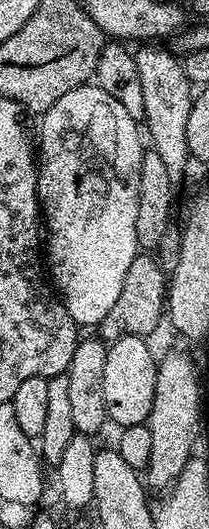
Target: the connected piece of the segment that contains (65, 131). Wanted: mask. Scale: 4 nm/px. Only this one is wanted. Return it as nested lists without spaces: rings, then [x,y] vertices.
[[[99,85],[76,87],[71,89],[71,93],[63,93],[63,97],[59,97],[59,101],[55,101],[55,105],[51,105],[51,109],[44,111],[40,119],[41,143],[39,139],[37,198],[41,200],[43,227],[47,232],[47,271],[55,284],[55,290],[61,302],[65,304],[67,313],[71,313],[73,320],[82,328],[96,328],[103,321],[103,317],[107,317],[107,313],[111,313],[111,305],[115,305],[119,293],[123,293],[123,281],[127,277],[127,269],[131,269],[131,261],[139,253],[135,217],[139,217],[139,173],[145,156],[143,146],[141,147],[143,131],[138,120],[133,119],[131,113],[127,113],[127,109],[123,109],[123,105],[119,105],[119,101],[115,101],[115,97],[111,97],[111,93],[107,93]]]

